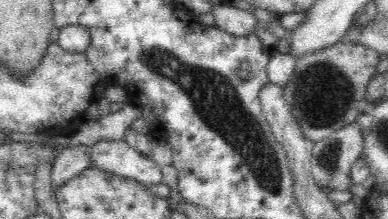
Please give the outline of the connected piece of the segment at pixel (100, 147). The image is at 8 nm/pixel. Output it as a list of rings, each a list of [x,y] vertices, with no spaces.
[[[100,141],[94,147],[90,147],[91,166],[102,171],[115,173],[120,177],[128,177],[134,181],[144,184],[146,187],[150,185],[158,185],[163,181],[163,173],[161,166],[152,158],[138,152],[138,150],[128,146],[128,143],[122,141]]]

